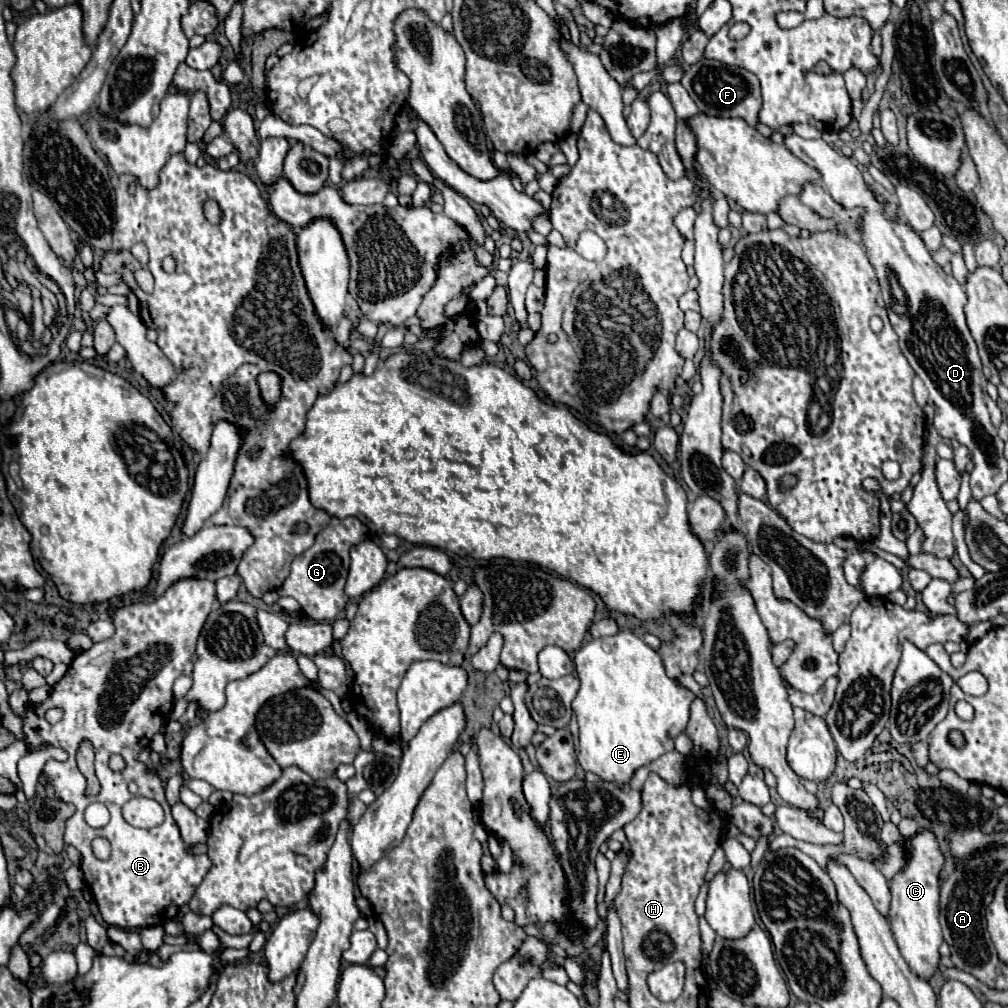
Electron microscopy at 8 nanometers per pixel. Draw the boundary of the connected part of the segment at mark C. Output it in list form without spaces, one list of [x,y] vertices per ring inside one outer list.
[[[930,828],[916,832],[910,838],[910,850],[906,852],[906,866],[894,874],[890,880],[892,906],[890,906],[890,928],[898,942],[898,948],[910,968],[924,980],[938,970],[938,946],[942,940],[942,930],[938,922],[938,892],[940,892],[940,872],[944,870],[946,858],[938,844],[936,834]]]

